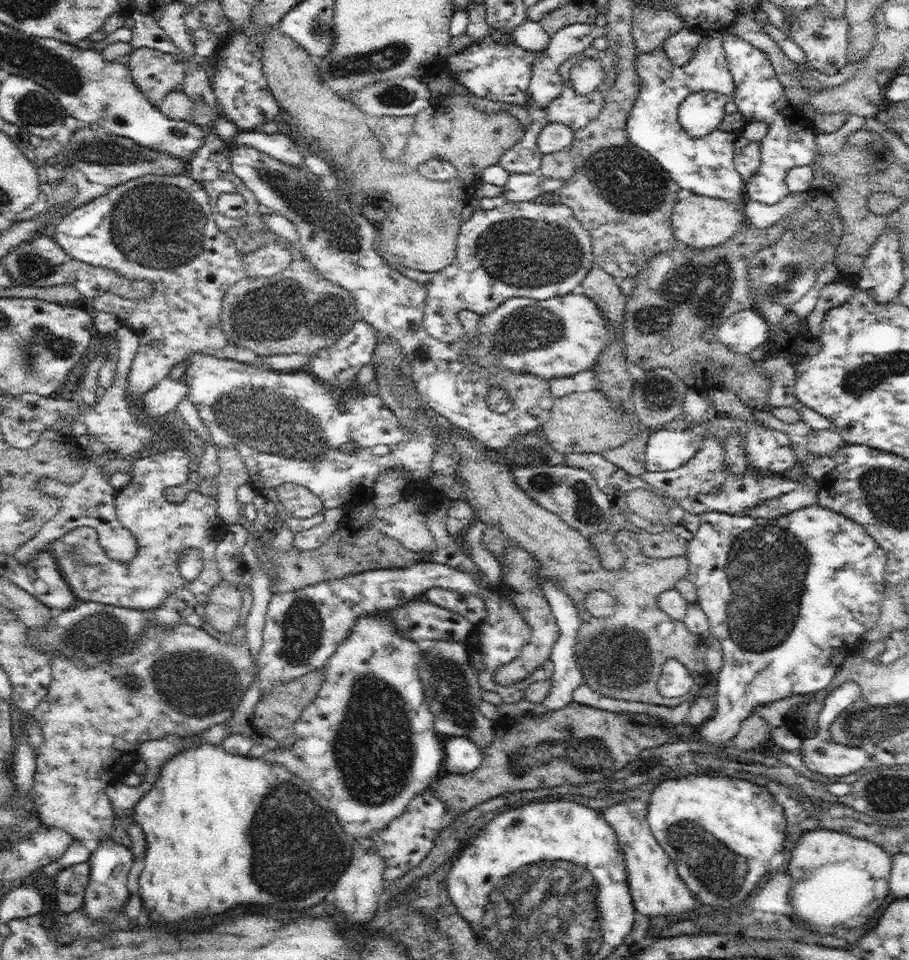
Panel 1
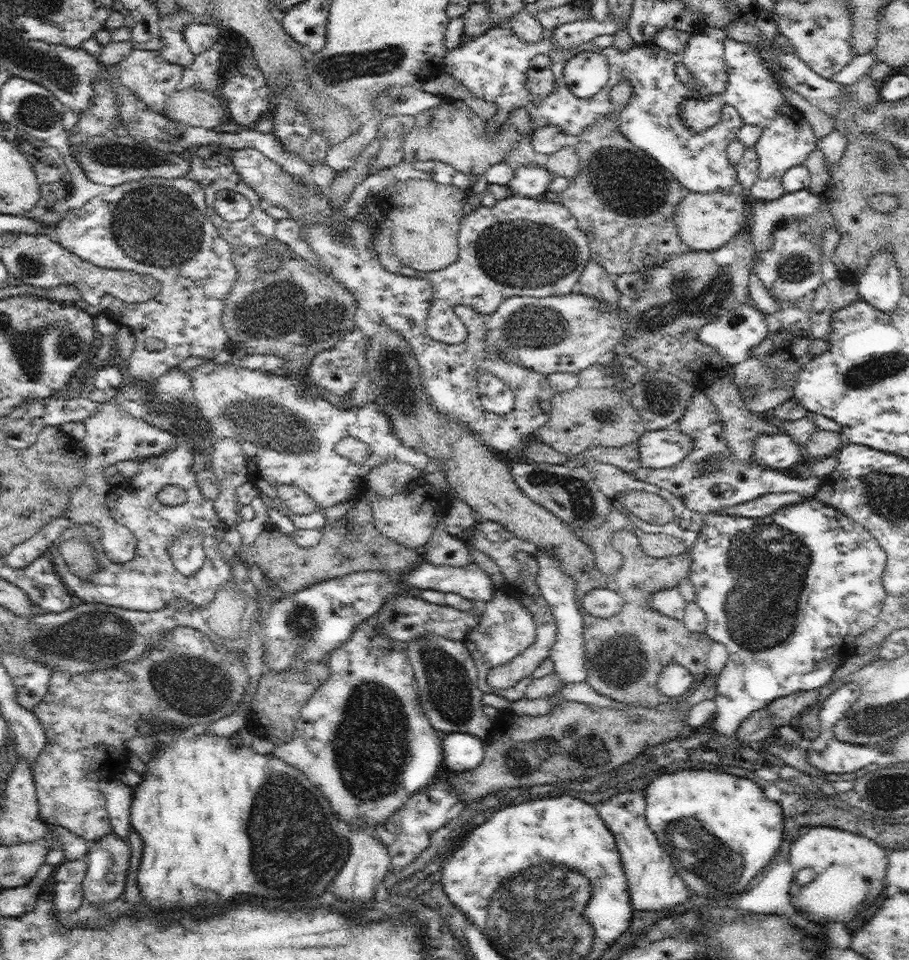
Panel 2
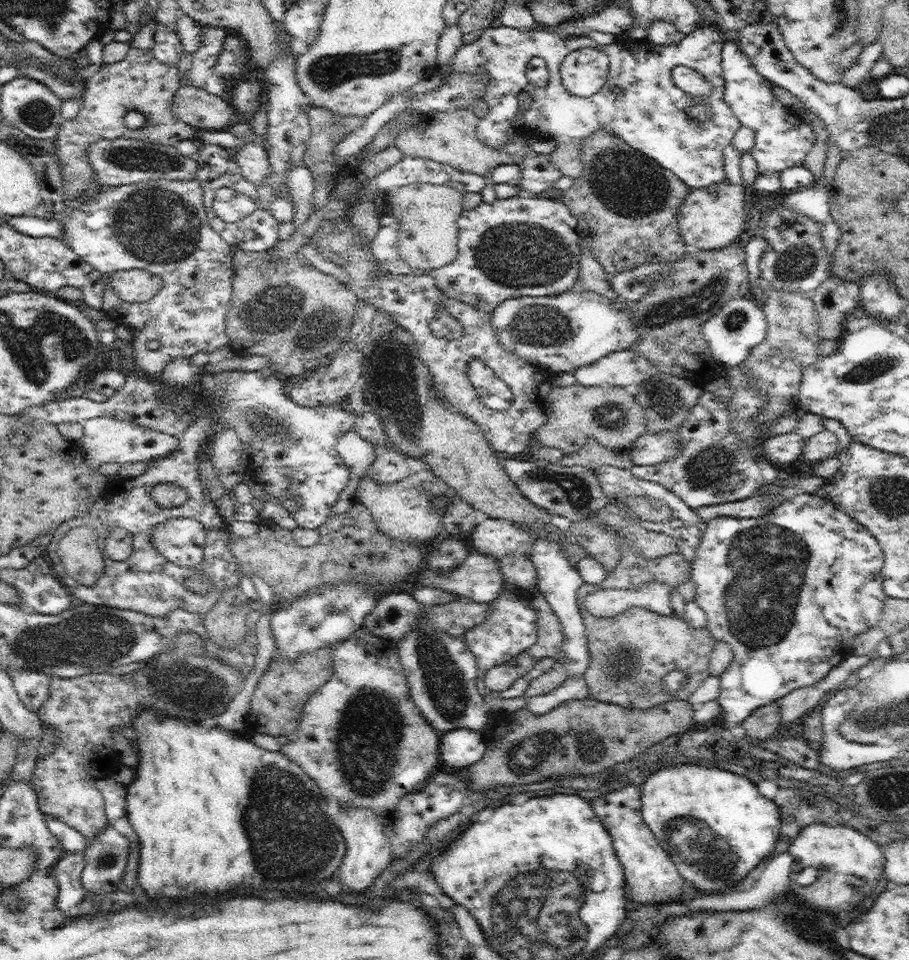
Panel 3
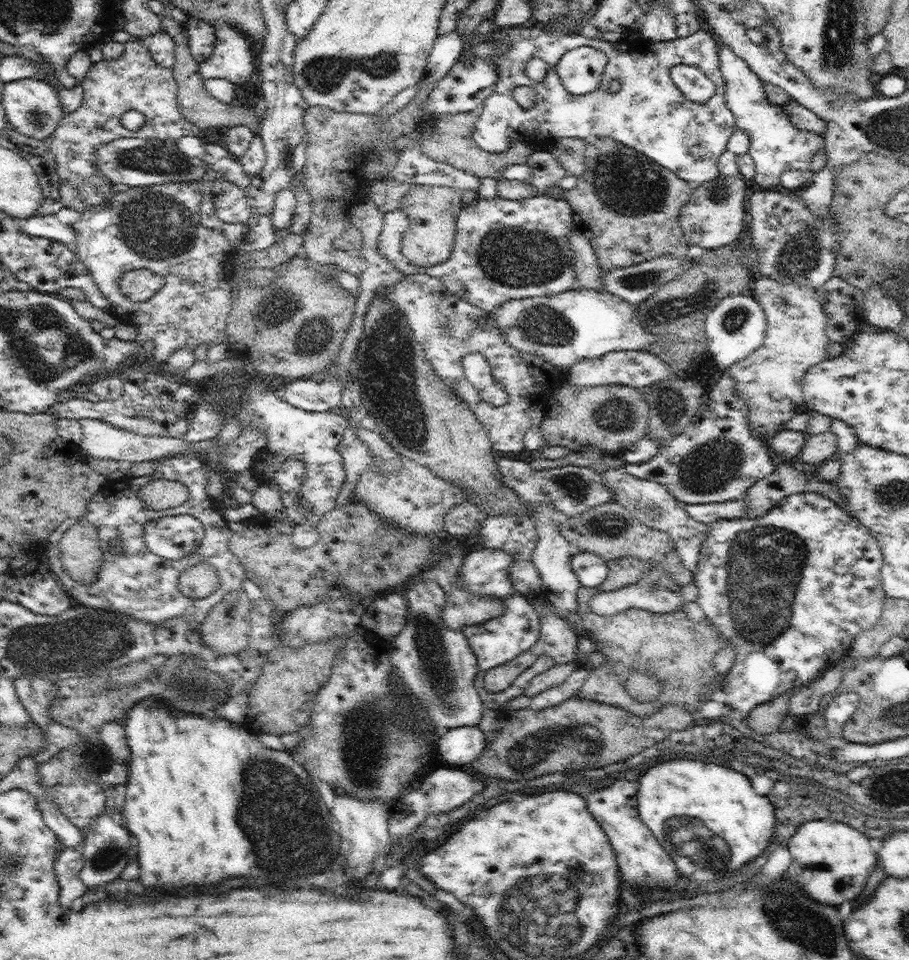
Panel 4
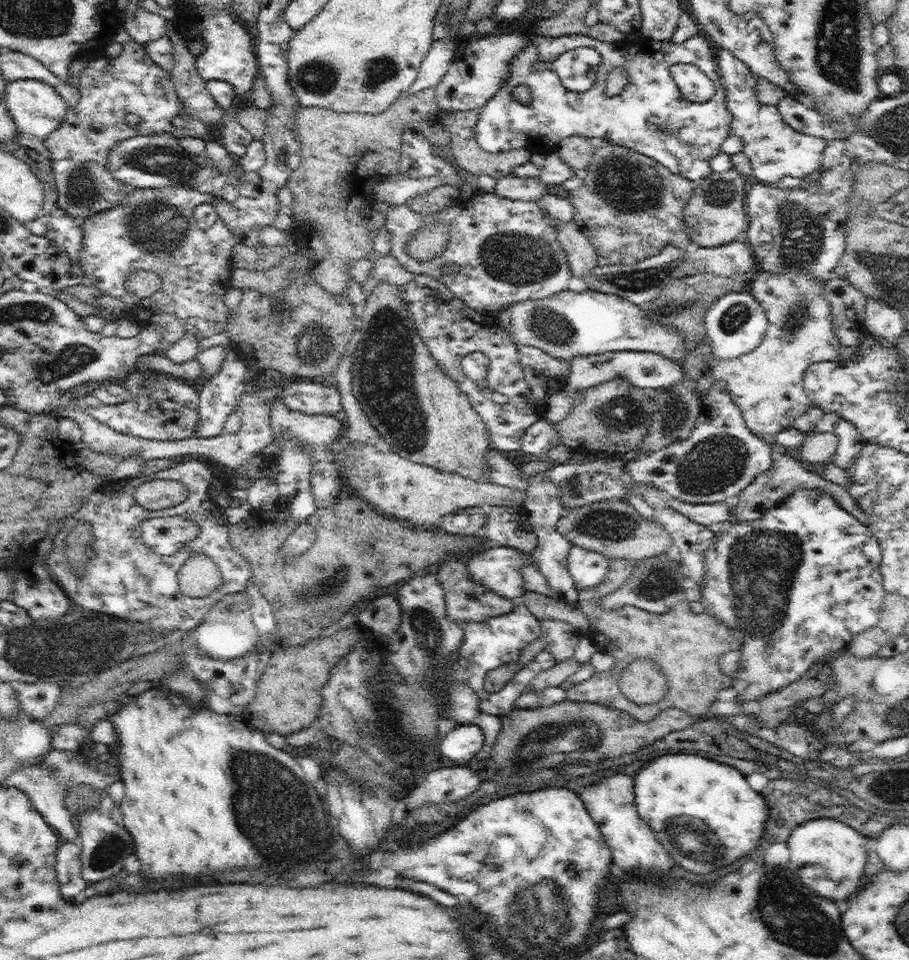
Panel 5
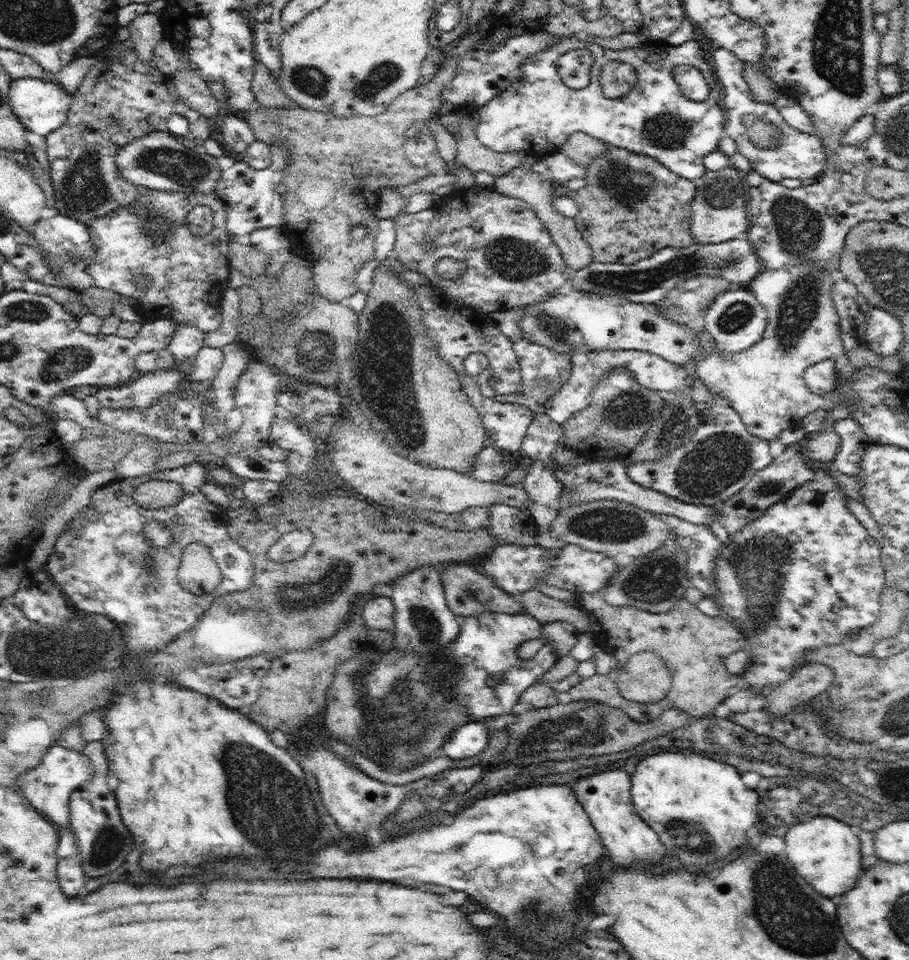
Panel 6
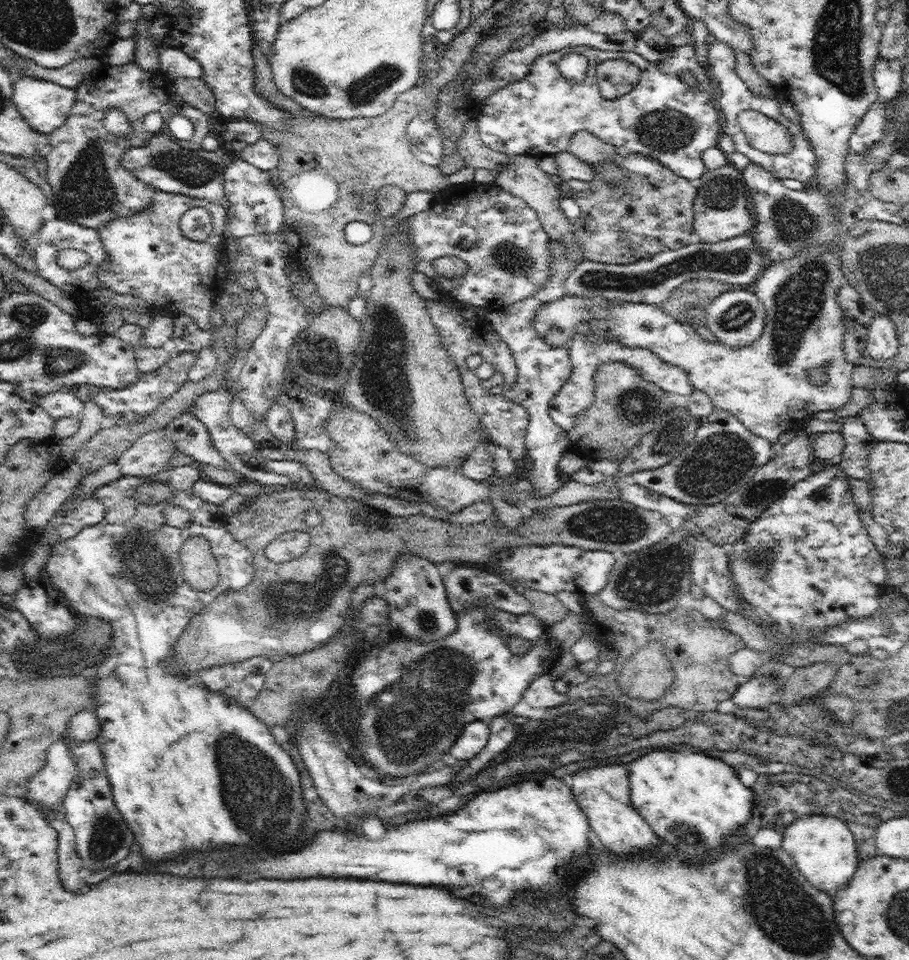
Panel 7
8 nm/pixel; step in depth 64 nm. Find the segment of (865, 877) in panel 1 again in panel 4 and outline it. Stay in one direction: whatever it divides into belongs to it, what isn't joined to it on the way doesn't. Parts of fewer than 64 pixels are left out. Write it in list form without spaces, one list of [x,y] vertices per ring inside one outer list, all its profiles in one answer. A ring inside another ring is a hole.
[[[812,820],[800,825],[796,834],[790,838],[787,846],[792,854],[790,876],[800,882],[804,872],[810,870],[810,882],[804,882],[804,890],[822,904],[840,906],[844,900],[854,902],[856,896],[866,887],[868,875],[874,871],[878,863],[878,853],[870,848],[866,834],[854,830],[842,822],[826,822],[826,820]]]

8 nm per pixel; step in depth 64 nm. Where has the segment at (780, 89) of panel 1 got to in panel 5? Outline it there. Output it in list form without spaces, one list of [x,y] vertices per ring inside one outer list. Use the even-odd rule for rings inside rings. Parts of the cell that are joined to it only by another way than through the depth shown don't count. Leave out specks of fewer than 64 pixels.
[[[717,49],[716,60],[725,88],[726,106],[732,114],[730,135],[738,136],[744,142],[742,153],[748,156],[752,164],[753,177],[760,182],[777,186],[784,176],[812,181],[821,170],[823,152],[828,140],[794,130],[782,119],[777,105],[760,103],[757,98],[756,78],[750,68],[730,51]]]

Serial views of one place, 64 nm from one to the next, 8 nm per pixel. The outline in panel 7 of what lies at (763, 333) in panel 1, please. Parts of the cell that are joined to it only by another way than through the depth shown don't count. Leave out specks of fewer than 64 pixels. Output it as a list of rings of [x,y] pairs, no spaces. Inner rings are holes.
[[[746,290],[726,291],[706,308],[703,325],[710,329],[718,341],[728,347],[742,347],[758,340],[765,327],[766,312],[754,293]]]

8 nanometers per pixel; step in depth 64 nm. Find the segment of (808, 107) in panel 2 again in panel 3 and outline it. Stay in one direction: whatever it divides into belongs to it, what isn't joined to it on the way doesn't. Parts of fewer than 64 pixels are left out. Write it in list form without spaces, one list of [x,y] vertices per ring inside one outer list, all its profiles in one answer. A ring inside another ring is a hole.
[[[772,86],[772,92],[777,100],[786,106],[792,108],[802,108],[805,112],[804,120],[812,125],[814,133],[816,133],[816,144],[812,146],[810,152],[804,158],[804,167],[808,168],[814,175],[812,185],[818,185],[820,178],[824,175],[825,160],[827,158],[827,138],[828,132],[826,132],[826,126],[824,122],[818,118],[813,111],[802,106],[802,102],[796,98],[791,92],[788,92],[785,88],[780,86]]]

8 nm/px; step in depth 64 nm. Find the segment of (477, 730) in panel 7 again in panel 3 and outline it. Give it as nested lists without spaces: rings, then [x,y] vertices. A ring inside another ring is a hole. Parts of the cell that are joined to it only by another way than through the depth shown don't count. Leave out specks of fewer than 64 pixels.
[[[458,728],[448,731],[445,735],[440,734],[441,761],[454,769],[474,765],[486,751],[485,738],[485,734],[468,728]]]

